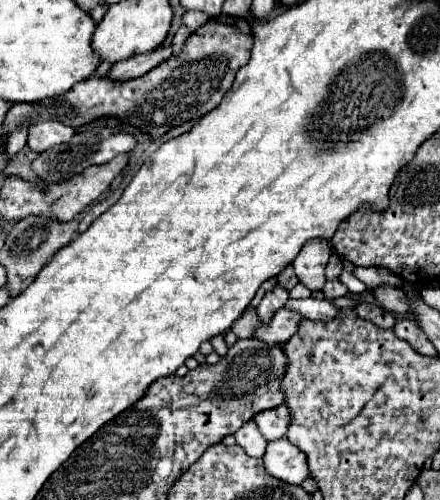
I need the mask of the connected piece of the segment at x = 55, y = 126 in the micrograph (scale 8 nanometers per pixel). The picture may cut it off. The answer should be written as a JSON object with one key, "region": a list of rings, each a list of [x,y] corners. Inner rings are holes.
{"region":[[[55,119],[37,121],[27,129],[27,145],[31,151],[41,153],[51,145],[69,141],[73,135],[75,135],[75,129],[63,125],[61,121],[55,121]]]}

